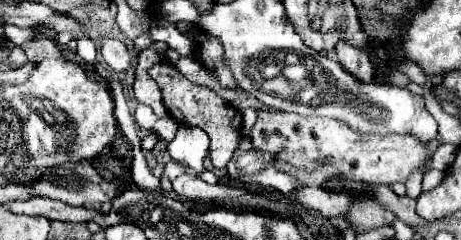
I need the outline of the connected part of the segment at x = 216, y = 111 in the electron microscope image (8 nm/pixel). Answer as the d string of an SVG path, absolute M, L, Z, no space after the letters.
M161 59L157 61L151 69L149 69L149 75L157 81L161 93L163 93L163 103L169 111L169 115L183 123L183 125L193 125L193 127L201 127L209 139L211 139L211 147L209 147L209 155L211 155L211 161L213 161L213 167L225 167L241 139L241 129L239 129L239 111L231 107L231 103L223 101L221 97L217 97L211 89L207 87L201 87L201 85L195 85L191 83L189 79L185 79L173 63L169 63L167 59Z

